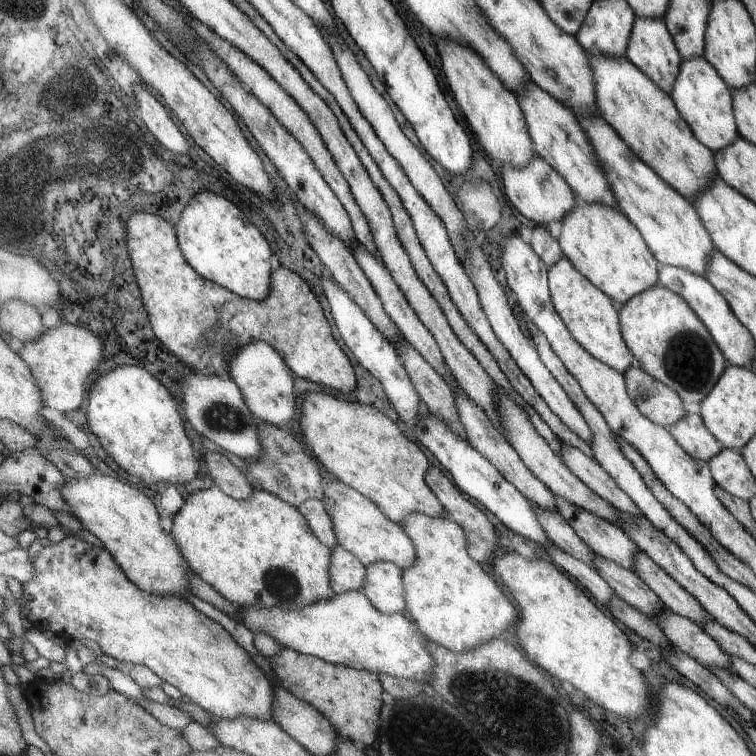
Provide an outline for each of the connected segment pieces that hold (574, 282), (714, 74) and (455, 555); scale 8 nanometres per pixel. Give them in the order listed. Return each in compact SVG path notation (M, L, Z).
M566 256L549 267L549 289L552 292L553 305L573 337L594 358L600 359L623 374L632 364L632 360L635 360L635 356L632 356L633 351L629 349L623 332L620 332L618 312L605 291L594 286L594 283L590 282L590 279L586 278L586 275L583 275Z
M704 56L684 59L672 98L698 140L714 153L726 149L740 137L734 112L732 88Z
M422 513L407 514L400 526L417 547L417 559L408 568L401 569L406 599L404 613L413 620L427 640L451 651L467 651L489 641L496 634L500 636L500 632L504 634L504 628L516 620L516 608L512 602L508 602L496 582L482 570L482 566L476 564L468 551L468 539L463 528L447 516L431 517Z

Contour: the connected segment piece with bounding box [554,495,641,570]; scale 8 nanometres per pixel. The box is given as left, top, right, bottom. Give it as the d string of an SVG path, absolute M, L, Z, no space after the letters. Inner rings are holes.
M554 496L558 512L594 554L618 563L622 568L635 568L635 557L641 550L624 529L561 496Z

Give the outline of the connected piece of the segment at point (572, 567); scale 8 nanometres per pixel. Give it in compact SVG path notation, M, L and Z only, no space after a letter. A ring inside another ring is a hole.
M551 544L550 547L542 548L546 549L558 566L566 570L570 576L574 576L586 590L589 590L591 596L597 598L598 602L606 606L611 604L611 599L615 592L594 567L576 560L576 558L564 552L560 547L554 546L554 544Z

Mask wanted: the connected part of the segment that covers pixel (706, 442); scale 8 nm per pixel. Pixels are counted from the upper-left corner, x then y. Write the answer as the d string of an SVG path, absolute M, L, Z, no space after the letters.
M686 413L684 417L667 429L695 459L708 463L724 448L699 414Z

